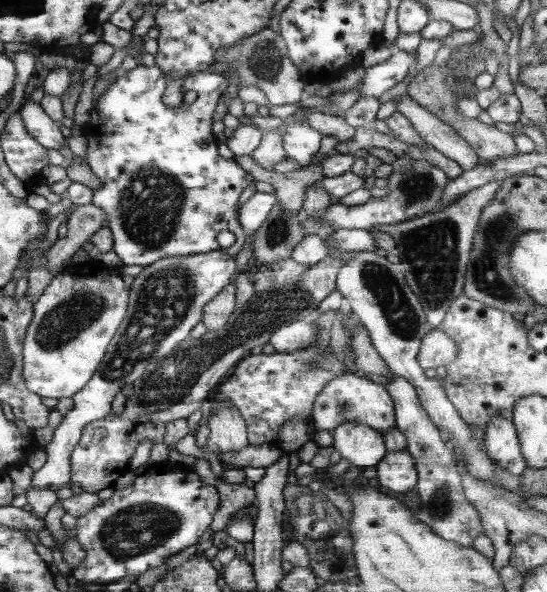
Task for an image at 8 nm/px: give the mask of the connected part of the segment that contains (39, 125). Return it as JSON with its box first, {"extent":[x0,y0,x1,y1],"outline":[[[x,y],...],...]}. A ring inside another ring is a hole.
{"extent":[19,99,68,151],"outline":[[[25,99],[19,113],[22,115],[26,129],[30,131],[39,142],[42,142],[47,149],[59,151],[67,144],[68,138],[61,134],[59,125],[43,111],[41,104],[33,102],[32,99]]]}

